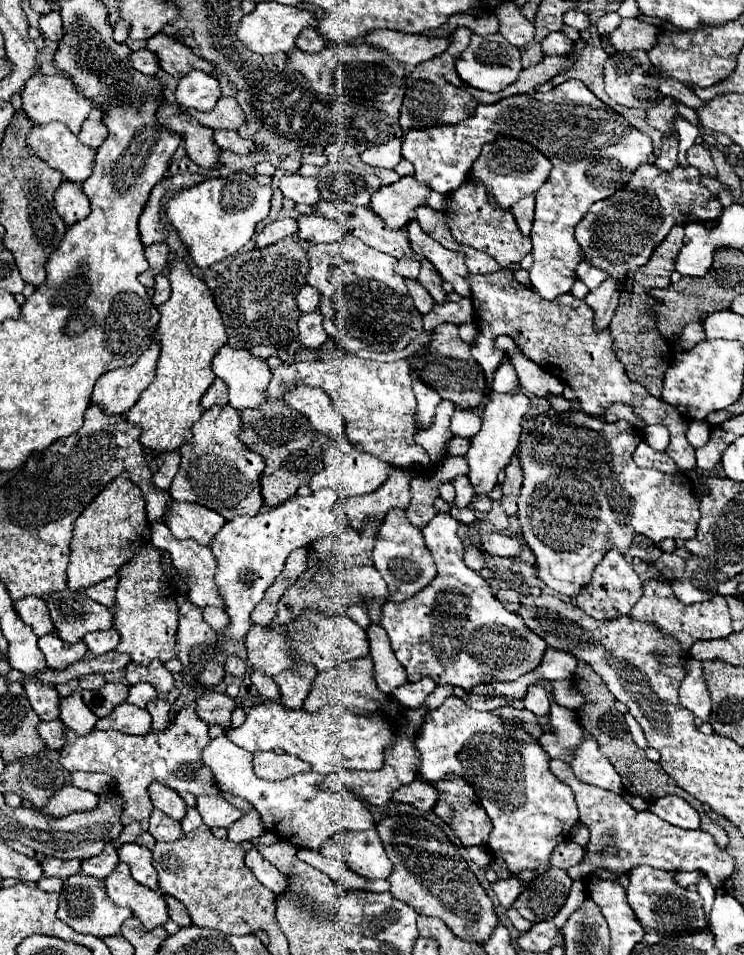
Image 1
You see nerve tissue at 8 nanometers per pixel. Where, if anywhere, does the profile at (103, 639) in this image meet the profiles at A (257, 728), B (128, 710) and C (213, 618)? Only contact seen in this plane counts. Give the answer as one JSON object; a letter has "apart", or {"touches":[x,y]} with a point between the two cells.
{"A":"apart","B":"apart","C":"apart"}

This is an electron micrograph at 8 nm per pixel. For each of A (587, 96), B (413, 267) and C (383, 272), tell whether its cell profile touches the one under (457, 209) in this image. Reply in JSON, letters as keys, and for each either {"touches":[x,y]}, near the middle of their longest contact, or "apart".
{"A":{"touches":[457,188]},"B":"apart","C":"apart"}

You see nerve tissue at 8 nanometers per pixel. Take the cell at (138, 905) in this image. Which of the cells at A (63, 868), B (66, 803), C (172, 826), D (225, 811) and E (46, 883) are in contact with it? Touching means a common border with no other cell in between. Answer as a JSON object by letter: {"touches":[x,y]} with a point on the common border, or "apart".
{"A":"apart","B":"apart","C":"apart","D":"apart","E":"apart"}

